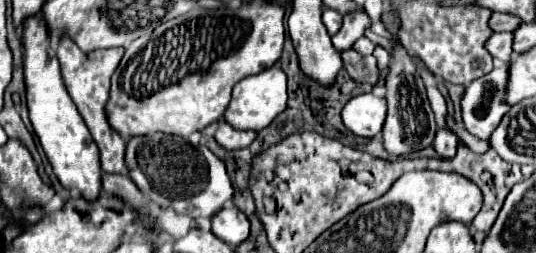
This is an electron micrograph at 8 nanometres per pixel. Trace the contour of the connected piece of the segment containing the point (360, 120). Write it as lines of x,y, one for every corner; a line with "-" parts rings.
372,93
352,97
342,109
342,123
358,137
376,137
382,131
386,119
386,99
378,99

